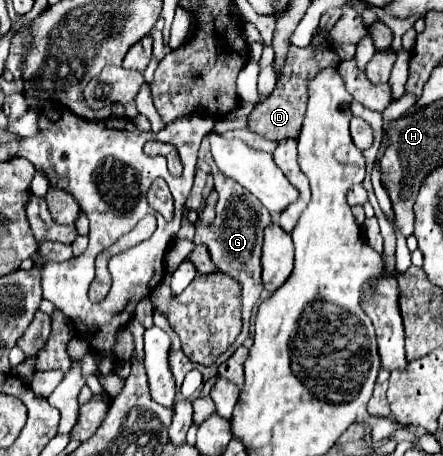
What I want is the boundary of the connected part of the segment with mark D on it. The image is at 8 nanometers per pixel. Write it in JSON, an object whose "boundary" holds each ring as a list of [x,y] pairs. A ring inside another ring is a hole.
{"boundary":[[[309,44],[305,48],[291,48],[285,60],[285,66],[281,68],[277,86],[273,90],[273,94],[255,106],[255,110],[249,114],[249,122],[247,128],[267,140],[275,140],[281,142],[285,138],[297,138],[301,124],[303,124],[303,116],[305,116],[305,108],[307,108],[307,84],[309,80],[313,80],[323,68],[333,68],[341,62],[339,54],[331,48],[331,46],[315,46]]]}

